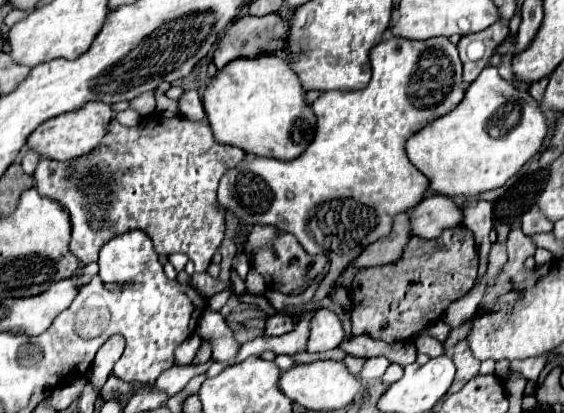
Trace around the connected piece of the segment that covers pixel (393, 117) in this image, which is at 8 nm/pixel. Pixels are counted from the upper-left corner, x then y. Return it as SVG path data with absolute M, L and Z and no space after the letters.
M390 38L376 44L369 53L372 77L364 90L326 91L312 104L316 114L316 136L302 156L294 160L276 158L252 158L242 160L230 168L218 188L218 208L232 212L240 222L250 226L274 226L280 232L290 232L310 254L328 254L330 272L322 280L324 284L316 292L316 300L326 296L326 284L330 284L348 264L374 240L390 232L392 218L400 212L414 208L428 190L428 180L406 158L406 140L426 126L428 120L436 120L454 110L462 96L462 62L458 48L448 38L408 40Z

